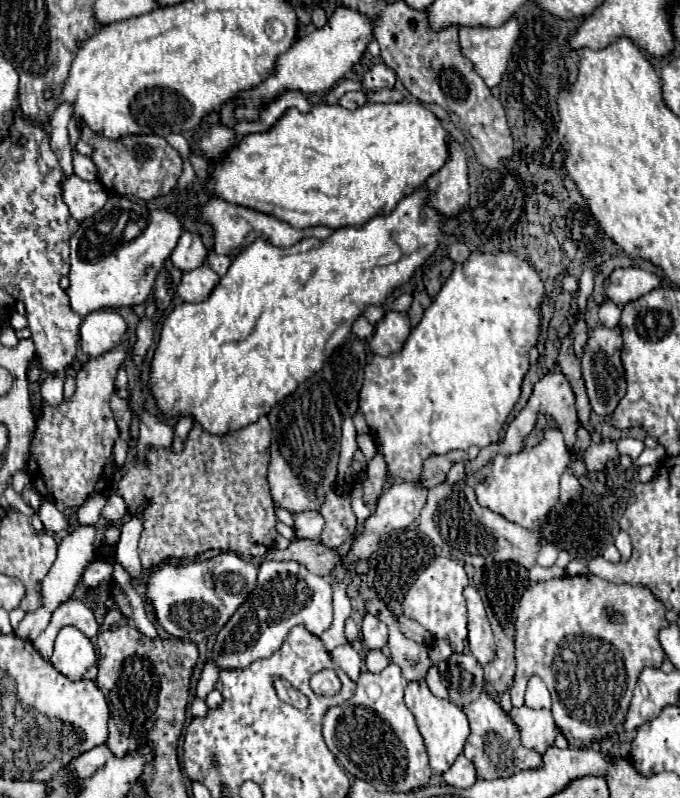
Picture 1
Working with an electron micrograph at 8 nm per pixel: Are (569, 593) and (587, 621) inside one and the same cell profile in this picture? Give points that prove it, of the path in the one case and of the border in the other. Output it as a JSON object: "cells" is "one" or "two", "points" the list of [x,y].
{"cells":"one","points":[[577,605]]}

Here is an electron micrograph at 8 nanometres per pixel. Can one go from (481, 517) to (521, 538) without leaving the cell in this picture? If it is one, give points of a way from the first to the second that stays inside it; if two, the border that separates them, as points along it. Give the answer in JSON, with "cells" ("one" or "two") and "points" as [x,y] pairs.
{"cells":"one","points":[[501,531]]}

